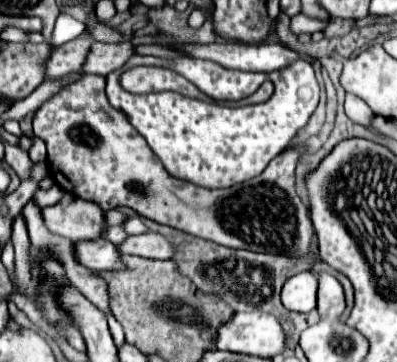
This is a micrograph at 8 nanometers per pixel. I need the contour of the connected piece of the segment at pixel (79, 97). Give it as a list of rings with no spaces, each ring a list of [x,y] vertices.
[[[85,75],[77,83],[65,87],[49,101],[45,101],[35,111],[33,133],[47,145],[47,165],[53,181],[67,193],[73,193],[81,199],[97,201],[97,205],[101,205],[101,209],[105,211],[121,205],[131,207],[141,217],[233,249],[285,253],[293,257],[307,257],[311,253],[313,227],[309,211],[295,193],[295,165],[299,161],[301,147],[285,149],[267,165],[267,169],[259,177],[245,183],[233,185],[229,189],[197,187],[189,181],[175,179],[165,171],[161,161],[149,149],[147,141],[133,129],[127,117],[109,105],[105,95],[105,77],[101,75]]]

